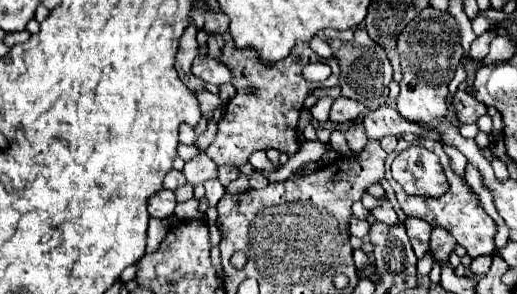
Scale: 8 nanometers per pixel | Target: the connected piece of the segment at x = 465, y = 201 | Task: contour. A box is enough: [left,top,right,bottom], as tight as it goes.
[395,138,496,258]

